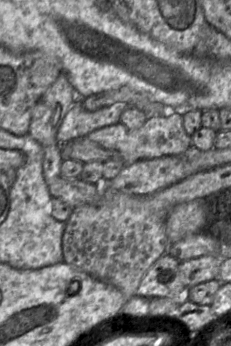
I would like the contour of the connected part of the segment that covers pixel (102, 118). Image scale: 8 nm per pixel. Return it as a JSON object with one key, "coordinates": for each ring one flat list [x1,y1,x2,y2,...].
{"coordinates":[[77,99,65,115,57,132,59,144,68,143,76,138,86,137,91,132,120,122,122,112,133,107,124,102,114,103,97,111,89,112]]}

